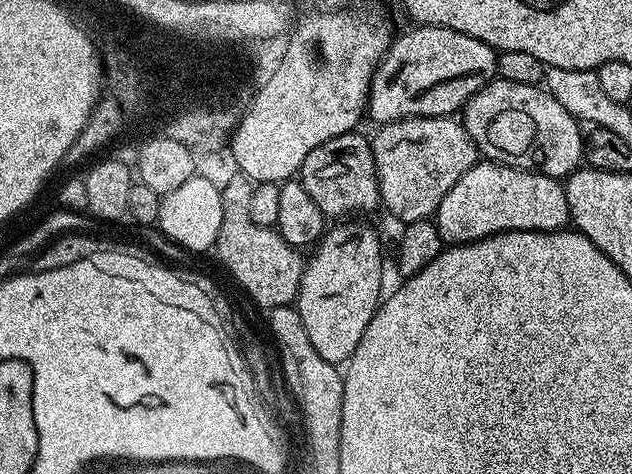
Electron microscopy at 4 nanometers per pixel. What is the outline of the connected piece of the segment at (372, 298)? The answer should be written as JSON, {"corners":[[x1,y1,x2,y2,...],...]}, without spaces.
{"corners":[[346,219,329,230,318,242,313,250,314,258,305,262,298,296,296,298,296,308,300,311,300,319,304,322,305,329,308,330,308,340,312,347,316,347,316,352,323,359,328,359,328,363,341,366,349,361,352,351,356,351,356,343,364,336,364,327,372,319,372,315,383,300,382,293,382,241,378,238,378,233,370,225,365,225,362,219]]}

